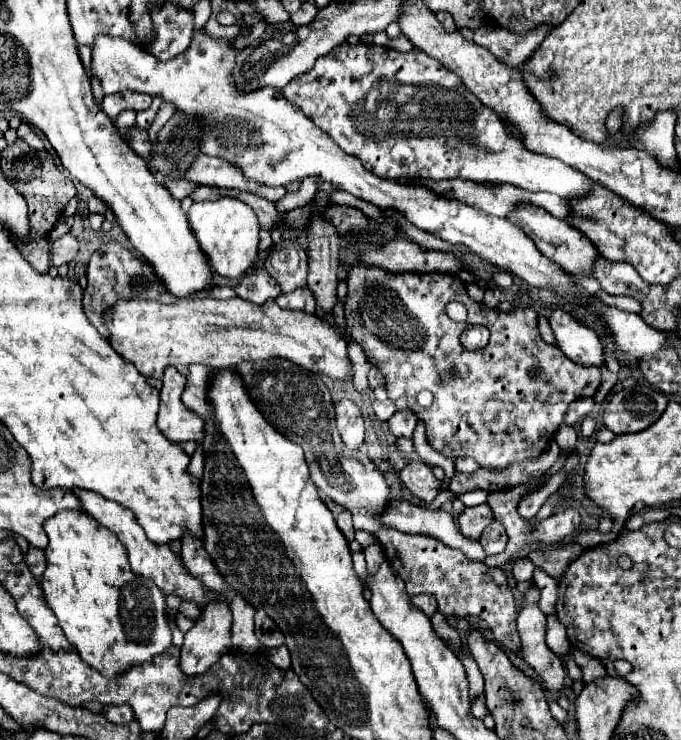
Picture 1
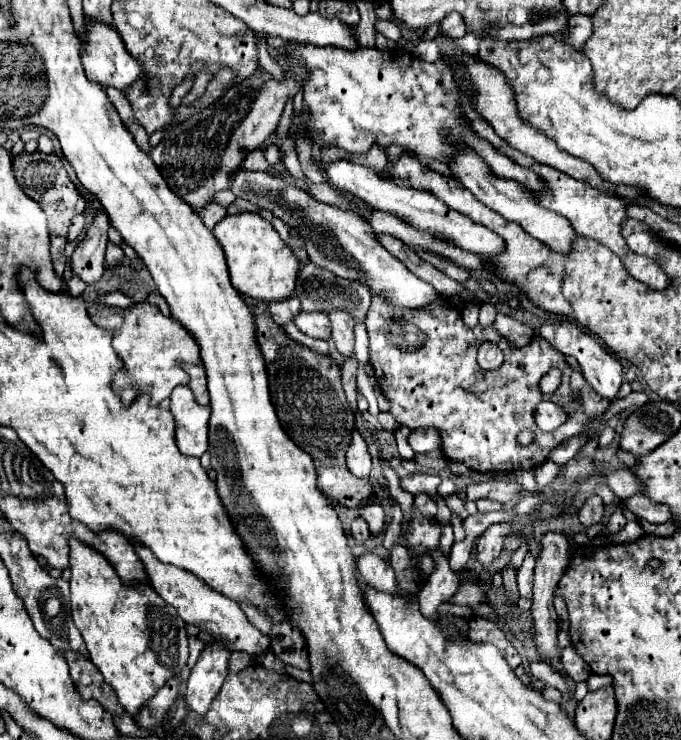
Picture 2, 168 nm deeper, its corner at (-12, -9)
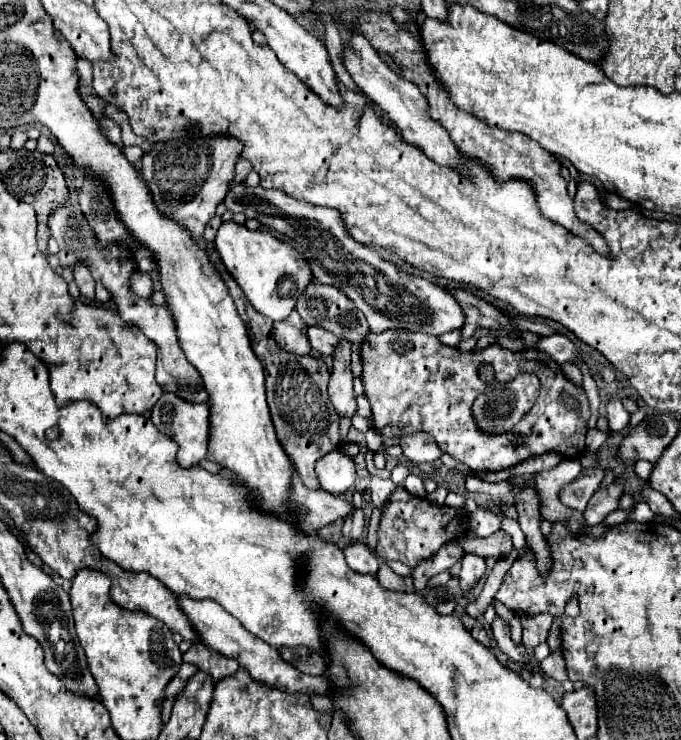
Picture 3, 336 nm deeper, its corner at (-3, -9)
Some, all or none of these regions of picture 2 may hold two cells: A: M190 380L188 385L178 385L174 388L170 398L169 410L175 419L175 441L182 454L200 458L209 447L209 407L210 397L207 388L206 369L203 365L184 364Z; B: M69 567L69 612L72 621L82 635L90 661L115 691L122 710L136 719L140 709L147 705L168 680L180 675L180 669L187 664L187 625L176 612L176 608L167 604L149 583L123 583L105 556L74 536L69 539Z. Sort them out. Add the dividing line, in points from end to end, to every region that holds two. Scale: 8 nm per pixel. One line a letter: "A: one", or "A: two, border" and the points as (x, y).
A: two, border (188, 385), (194, 399), (201, 406), (208, 407)
B: one

